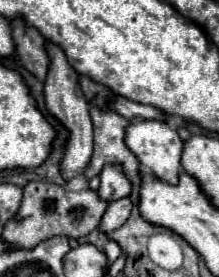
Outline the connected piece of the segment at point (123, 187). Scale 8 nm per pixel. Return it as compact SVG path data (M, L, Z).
M109 163L101 171L101 185L99 185L99 197L105 201L115 201L121 197L127 197L131 193L131 181L127 179L121 165Z

